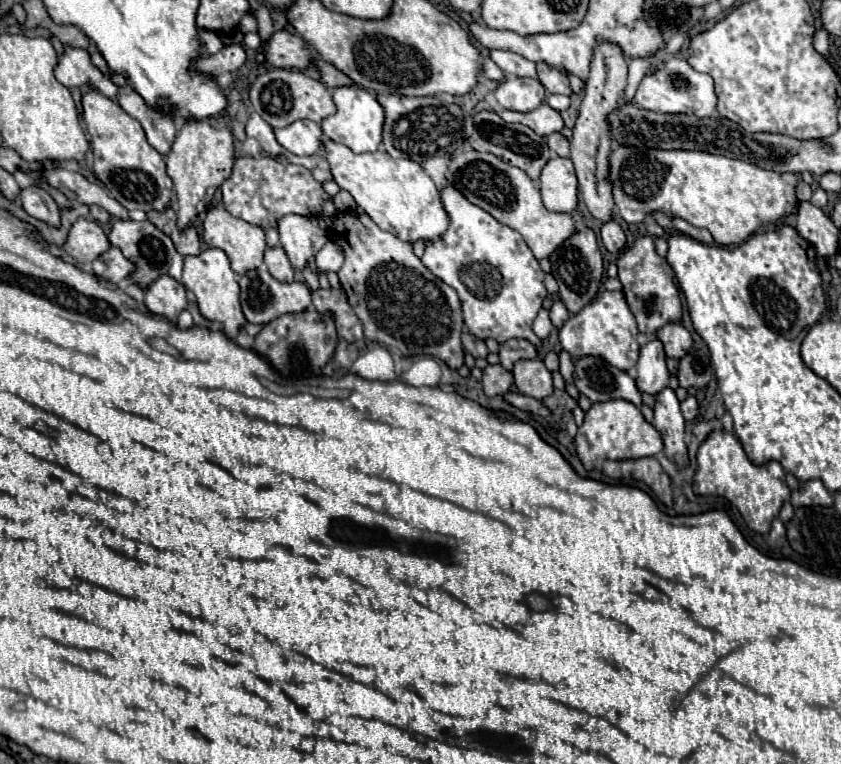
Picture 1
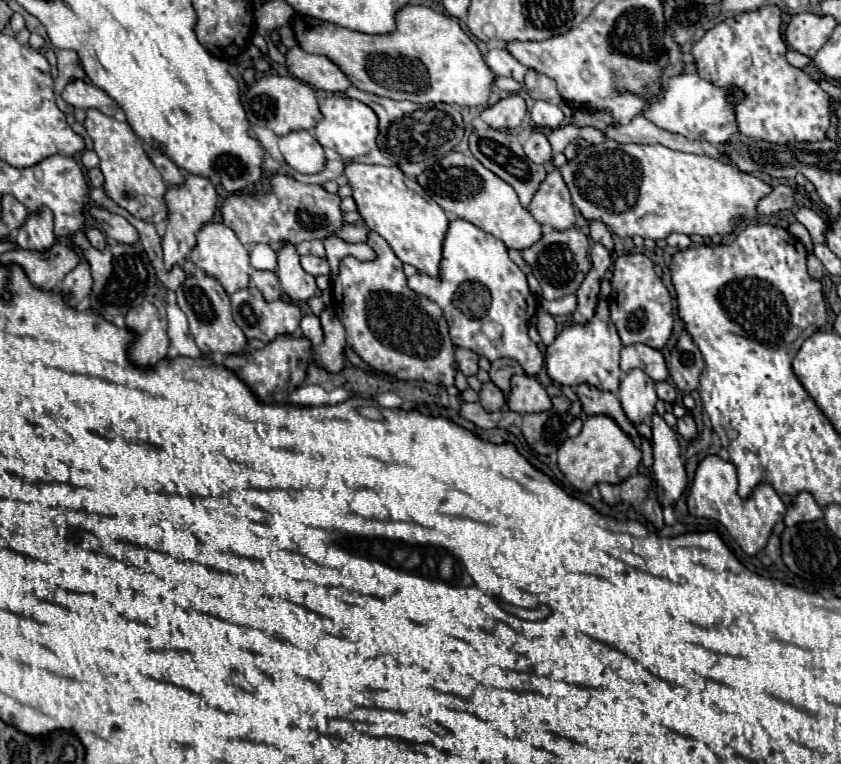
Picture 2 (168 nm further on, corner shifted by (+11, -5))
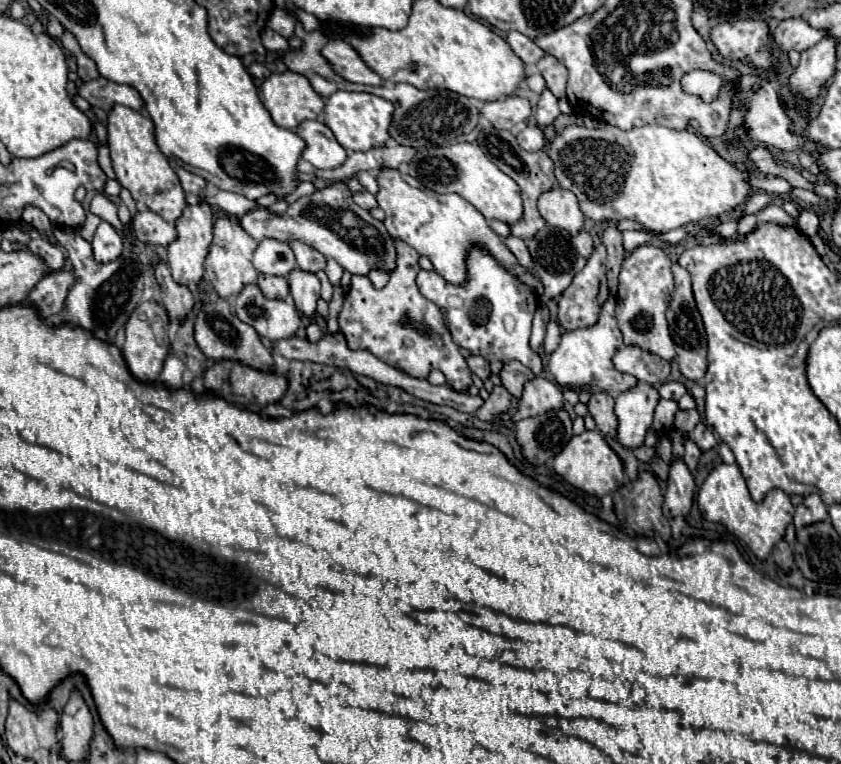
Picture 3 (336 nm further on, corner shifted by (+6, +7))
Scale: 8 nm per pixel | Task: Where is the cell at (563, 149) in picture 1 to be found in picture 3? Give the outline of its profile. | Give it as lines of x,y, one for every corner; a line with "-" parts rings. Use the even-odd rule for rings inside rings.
527,125
527,127
521,127
517,133
515,133
515,139
519,143
519,147
523,147
525,151
541,151
543,145
545,145
545,137
543,137
543,131
541,127
537,125

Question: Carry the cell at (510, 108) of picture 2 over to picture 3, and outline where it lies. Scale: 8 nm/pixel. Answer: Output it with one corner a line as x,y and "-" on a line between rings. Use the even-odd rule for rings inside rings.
511,95
501,101
483,103
481,113
495,129
513,129
531,115
531,105
527,99

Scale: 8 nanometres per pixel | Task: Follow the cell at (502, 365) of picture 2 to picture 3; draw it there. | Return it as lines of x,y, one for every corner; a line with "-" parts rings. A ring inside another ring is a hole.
517,361
507,363
507,365
503,367
503,371
501,371
503,387
505,387
515,399
519,399
519,395
523,393
523,385
525,385
527,381
531,381
533,377
535,377
535,375
533,375
527,367
523,367
521,363
517,363

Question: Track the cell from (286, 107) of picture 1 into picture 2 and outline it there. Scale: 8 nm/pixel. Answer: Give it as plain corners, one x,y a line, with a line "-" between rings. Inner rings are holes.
266,75
258,79
248,91
242,95
242,105
246,111
246,119
252,125
262,125
274,131
276,135
286,135
294,129
312,129
322,121
322,113
316,103
316,95
310,85
286,75

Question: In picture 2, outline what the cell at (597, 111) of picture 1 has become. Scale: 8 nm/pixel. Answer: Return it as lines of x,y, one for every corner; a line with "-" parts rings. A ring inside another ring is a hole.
592,219
592,221
588,221
588,227
590,227
590,237
592,237
592,241
602,243
608,251
612,251
612,249
614,249
614,243
612,243
610,231
608,231
608,227
606,227
602,221

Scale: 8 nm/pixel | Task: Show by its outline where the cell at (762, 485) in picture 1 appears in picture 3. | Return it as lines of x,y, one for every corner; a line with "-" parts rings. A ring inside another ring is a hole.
717,465
697,493
699,511
707,521
725,525
739,541
743,541
757,559
767,559
779,539
785,537
787,525
793,521
793,505
781,489
771,489
761,503
755,503
747,491
745,479
737,465

